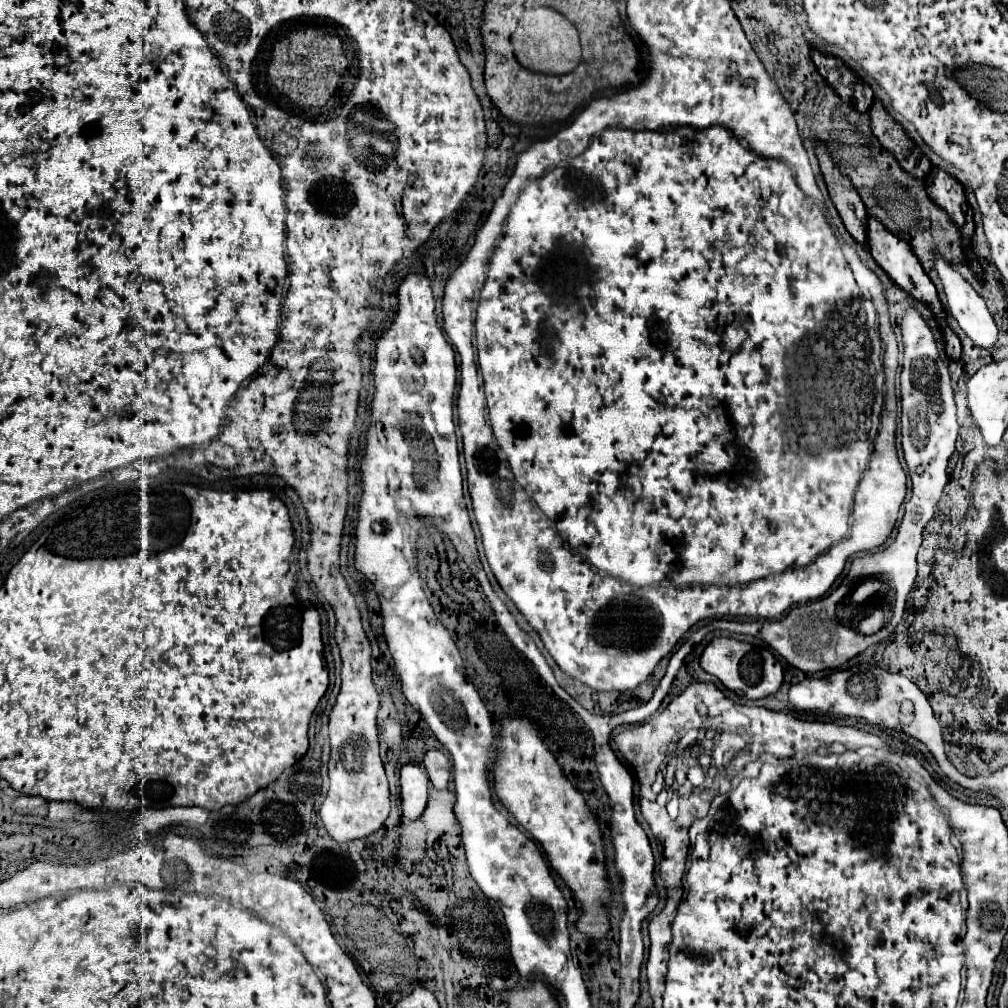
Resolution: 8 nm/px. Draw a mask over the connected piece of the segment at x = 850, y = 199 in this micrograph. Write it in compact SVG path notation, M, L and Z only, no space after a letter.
M816 147L816 155L820 159L820 169L828 185L828 193L848 229L848 233L864 247L868 247L868 213L864 203L860 201L860 195L852 189L852 183L838 171L834 169L828 153Z

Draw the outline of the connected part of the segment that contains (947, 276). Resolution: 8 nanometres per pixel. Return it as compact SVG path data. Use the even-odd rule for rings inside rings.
M942 257L936 259L936 271L948 297L948 313L958 321L960 329L982 349L992 349L998 341L998 327L984 303L964 277L952 269Z

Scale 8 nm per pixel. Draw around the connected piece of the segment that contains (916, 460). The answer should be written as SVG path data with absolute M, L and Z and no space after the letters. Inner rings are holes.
M910 309L902 319L902 341L904 341L904 363L902 363L902 449L904 459L908 463L908 473L912 479L912 499L904 507L904 519L898 527L898 535L884 551L868 553L852 561L846 579L834 589L826 599L812 601L810 605L794 607L780 621L714 621L710 629L726 629L736 633L750 633L764 639L774 651L778 651L792 667L804 673L818 673L826 669L836 669L848 659L860 655L870 645L880 643L896 629L906 597L916 579L916 553L922 543L922 529L934 517L936 503L942 497L942 491L948 483L946 479L946 463L954 453L958 423L956 423L956 405L954 393L950 385L948 367L942 363L934 335L928 323L920 317L918 311ZM868 581L876 581L876 593L864 597L862 601L854 601L856 589ZM852 625L886 625L878 633L864 635L858 627Z

